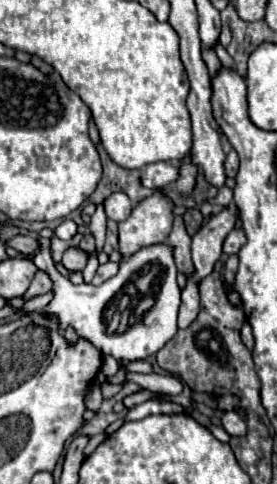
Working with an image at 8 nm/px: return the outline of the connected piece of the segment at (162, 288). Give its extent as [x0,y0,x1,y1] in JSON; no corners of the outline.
[34,236,180,362]

